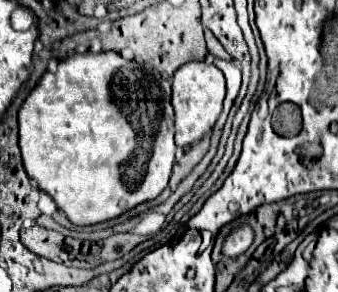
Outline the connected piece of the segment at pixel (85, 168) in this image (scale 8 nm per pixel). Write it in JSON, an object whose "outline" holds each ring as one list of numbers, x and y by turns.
{"outline":[[85,52,85,54,67,56,65,60,59,62,55,72,45,72,41,76,41,80,37,82,37,86,33,88,33,92,27,96,27,100,23,102,23,106,19,110,19,146,21,146,25,170,27,170,29,178,55,200,59,210,63,210,65,216,75,226,87,226,87,224,99,224,99,222,113,220,113,218,121,216,123,212,135,208,137,204,157,198,165,190,169,176,171,176,173,162,175,162,177,146,173,142,173,134,175,132,173,132,173,112,171,112,169,88,163,86,163,82,157,76,153,76,151,72,141,68,137,62,133,62,133,60,129,62,129,60,121,58,117,52,99,52,99,54]]}

